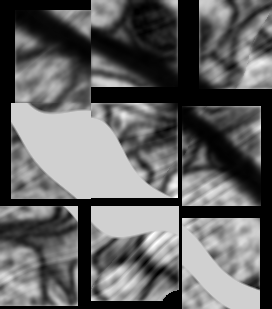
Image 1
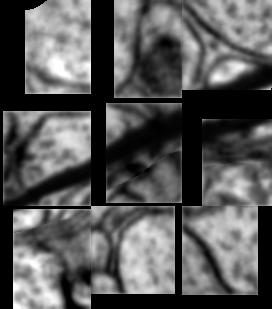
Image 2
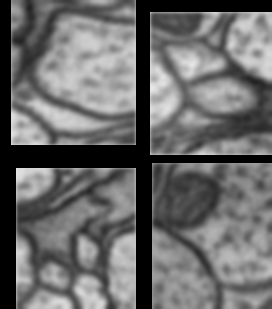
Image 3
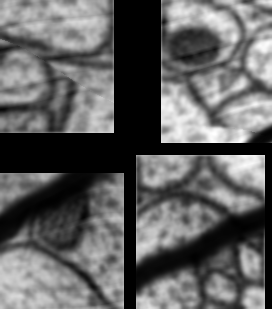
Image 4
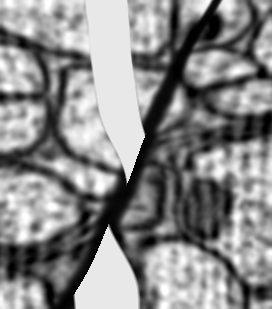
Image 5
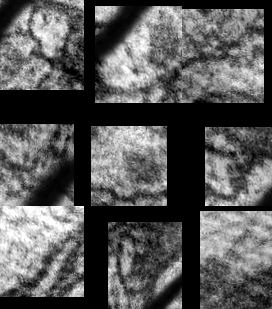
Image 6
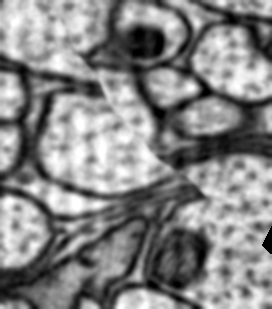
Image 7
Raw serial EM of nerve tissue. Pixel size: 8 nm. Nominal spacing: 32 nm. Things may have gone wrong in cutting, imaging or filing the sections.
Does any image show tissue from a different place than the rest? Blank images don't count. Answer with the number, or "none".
6

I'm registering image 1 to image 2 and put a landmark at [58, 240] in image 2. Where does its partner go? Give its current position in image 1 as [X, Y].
[35, 237]

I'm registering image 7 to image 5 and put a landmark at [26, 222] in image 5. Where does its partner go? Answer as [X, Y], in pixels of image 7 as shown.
[13, 244]

